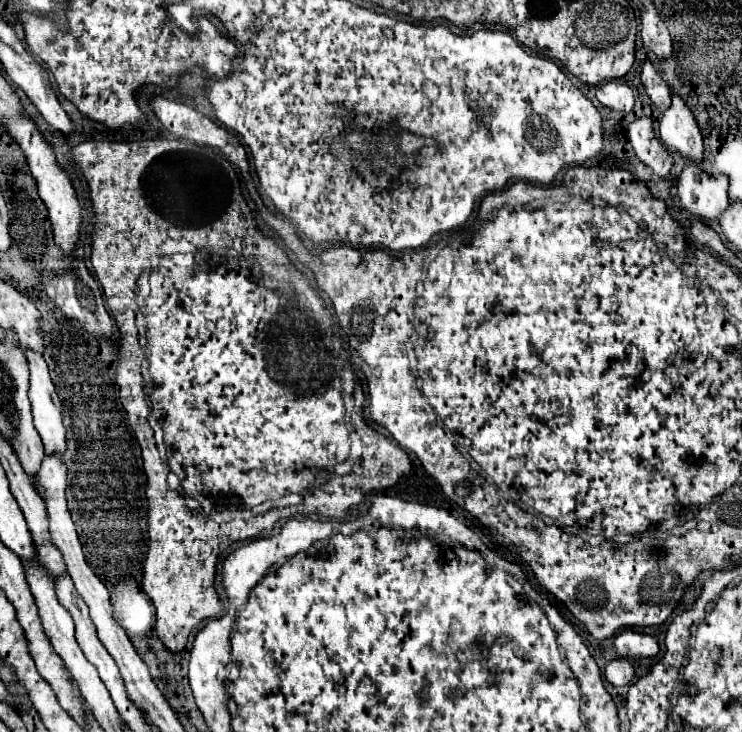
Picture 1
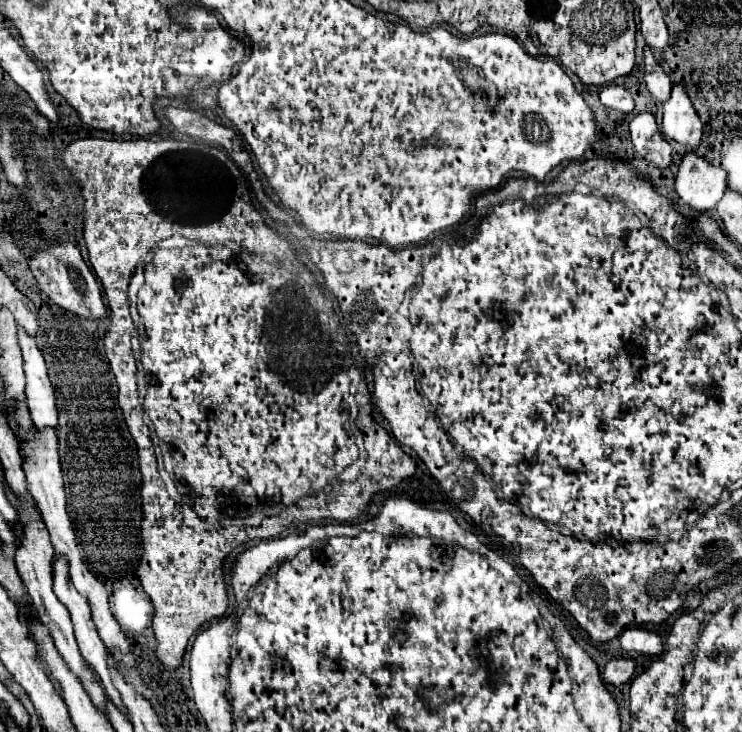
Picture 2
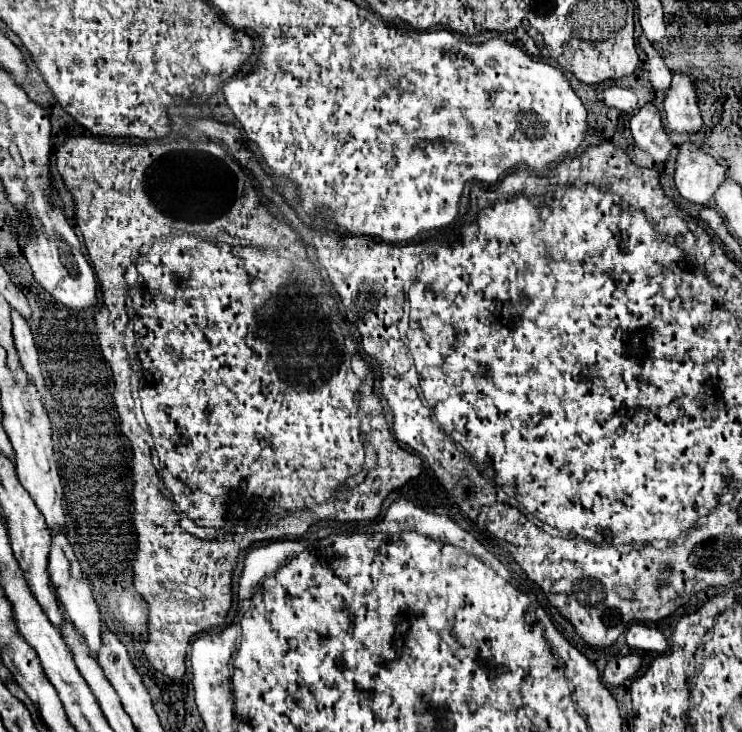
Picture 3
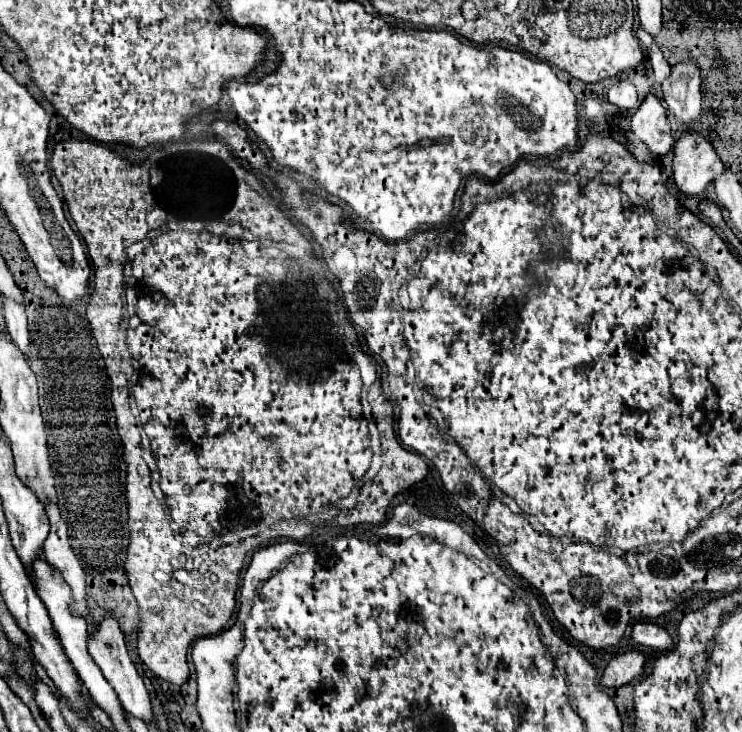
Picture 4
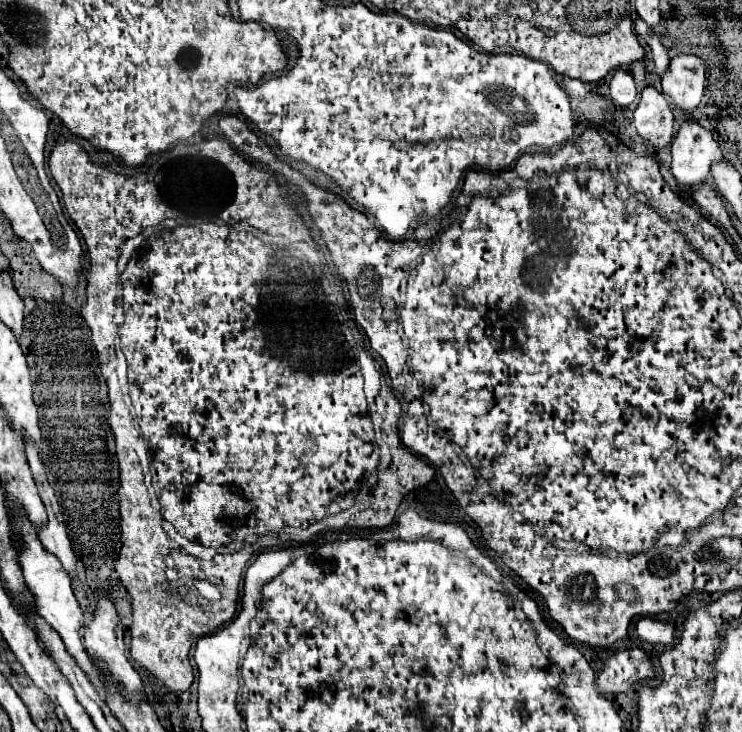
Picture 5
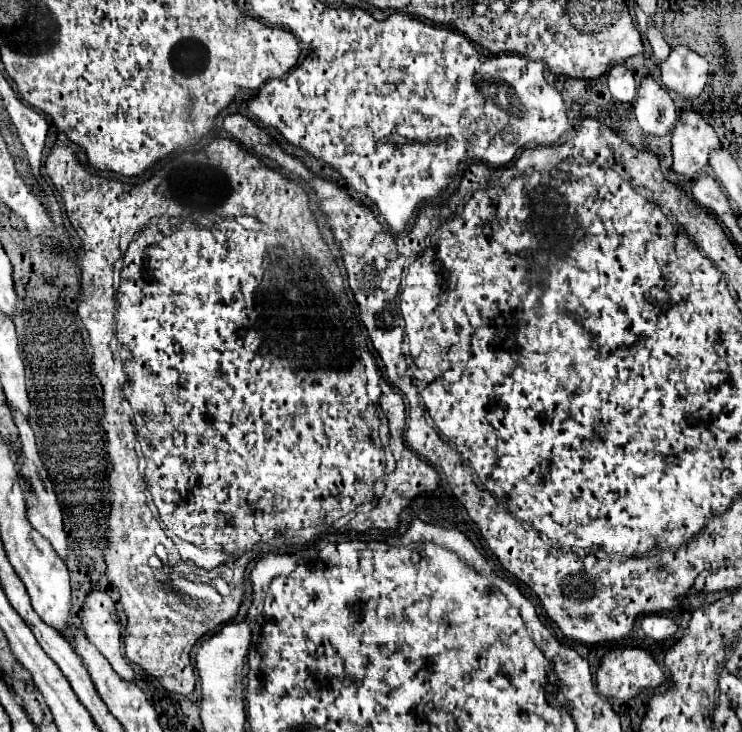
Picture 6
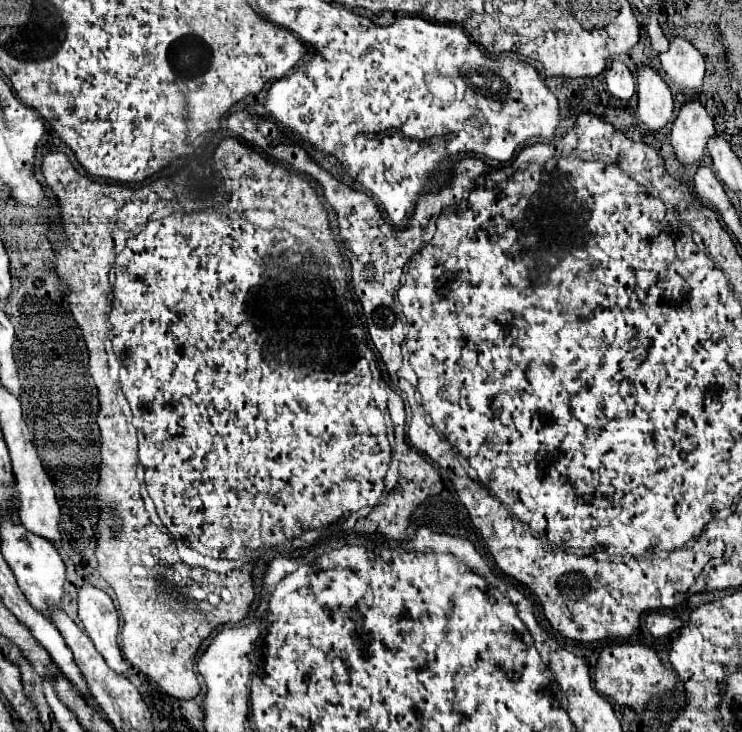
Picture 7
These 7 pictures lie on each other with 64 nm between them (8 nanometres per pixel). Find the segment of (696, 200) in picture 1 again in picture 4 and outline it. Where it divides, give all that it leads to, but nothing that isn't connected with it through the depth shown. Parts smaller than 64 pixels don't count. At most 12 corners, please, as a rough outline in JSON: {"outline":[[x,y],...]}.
{"outline":[[682,132],[672,152],[674,182],[706,196],[724,172],[714,146]]}

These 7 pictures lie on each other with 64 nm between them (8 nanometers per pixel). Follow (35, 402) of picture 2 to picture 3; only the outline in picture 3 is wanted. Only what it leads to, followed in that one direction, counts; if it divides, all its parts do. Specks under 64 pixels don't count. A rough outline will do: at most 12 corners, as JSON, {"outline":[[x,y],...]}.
{"outline":[[12,310],[12,336],[24,370],[32,376],[40,396],[44,378],[38,350],[28,322]]}

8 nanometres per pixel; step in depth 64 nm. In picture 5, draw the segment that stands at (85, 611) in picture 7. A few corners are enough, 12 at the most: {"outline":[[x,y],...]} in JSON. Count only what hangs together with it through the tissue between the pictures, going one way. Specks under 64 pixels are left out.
{"outline":[[108,598],[86,624],[86,652],[104,660],[132,700],[142,680],[126,658],[124,628]]}

